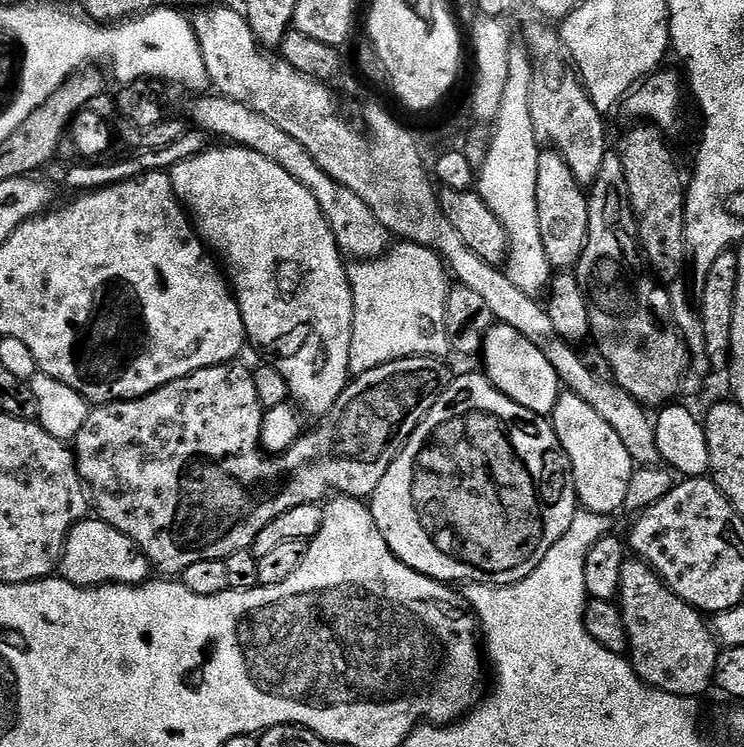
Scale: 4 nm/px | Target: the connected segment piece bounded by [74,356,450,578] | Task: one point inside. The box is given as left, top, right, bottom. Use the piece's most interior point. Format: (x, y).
(181, 471)

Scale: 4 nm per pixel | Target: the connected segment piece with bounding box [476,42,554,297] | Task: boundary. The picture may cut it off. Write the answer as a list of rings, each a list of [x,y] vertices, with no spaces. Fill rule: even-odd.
[[[513,43],[509,56],[510,74],[506,74],[506,90],[502,90],[502,106],[488,140],[488,153],[479,165],[476,190],[508,235],[508,256],[504,271],[510,282],[522,294],[537,297],[549,287],[554,269],[542,247],[542,234],[538,230],[538,158],[542,145],[534,134],[530,118],[530,82],[534,82],[532,56],[523,43]],[[496,128],[496,129],[495,129]]]

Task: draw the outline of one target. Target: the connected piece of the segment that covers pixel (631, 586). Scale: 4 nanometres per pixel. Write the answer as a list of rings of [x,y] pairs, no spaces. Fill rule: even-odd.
[[[639,558],[625,559],[622,566],[618,607],[628,635],[626,656],[642,682],[663,692],[689,698],[700,698],[708,687],[713,687],[722,648],[709,621],[696,608],[674,595]]]

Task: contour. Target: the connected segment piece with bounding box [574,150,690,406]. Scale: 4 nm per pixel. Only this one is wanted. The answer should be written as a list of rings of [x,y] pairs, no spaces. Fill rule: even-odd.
[[[610,150],[606,158],[602,158],[602,170],[598,170],[598,178],[590,185],[588,213],[590,222],[586,246],[574,269],[574,275],[588,303],[588,311],[596,314],[592,318],[591,331],[594,340],[596,336],[596,348],[600,351],[601,358],[608,363],[609,370],[616,375],[613,376],[615,383],[626,390],[626,394],[645,406],[667,405],[673,399],[671,396],[679,390],[680,384],[682,388],[682,381],[690,368],[690,353],[680,327],[676,325],[674,300],[671,295],[668,297],[669,289],[657,283],[646,271],[636,234],[636,219],[628,197],[626,174],[615,151]]]

